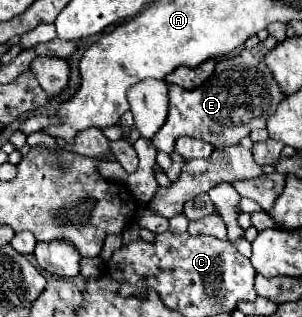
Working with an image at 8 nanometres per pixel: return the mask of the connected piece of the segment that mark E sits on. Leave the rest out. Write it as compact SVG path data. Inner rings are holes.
M267 38L259 42L253 50L243 48L237 56L219 60L215 72L197 88L185 90L181 86L169 86L169 116L163 128L153 136L153 144L157 150L167 154L173 152L173 144L179 136L201 138L211 142L211 146L233 146L239 144L241 138L249 136L255 128L265 128L267 118L281 104L285 94L275 82L271 70L265 64L265 54L277 46L275 38ZM201 132L201 134L189 134Z

